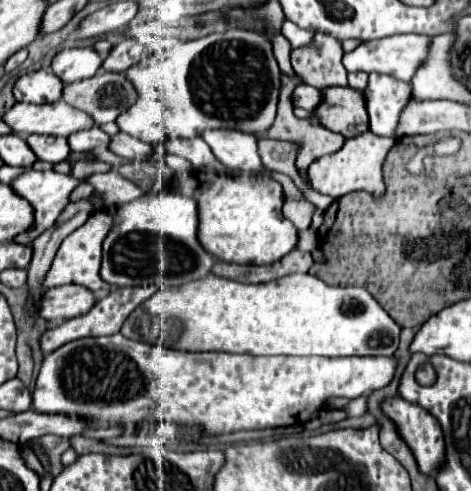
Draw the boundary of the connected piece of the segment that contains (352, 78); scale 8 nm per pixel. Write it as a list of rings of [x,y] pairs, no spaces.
[[[364,72],[348,74],[348,86],[350,88],[356,88],[356,90],[364,92],[366,90],[366,84],[368,84],[368,74],[364,74]]]

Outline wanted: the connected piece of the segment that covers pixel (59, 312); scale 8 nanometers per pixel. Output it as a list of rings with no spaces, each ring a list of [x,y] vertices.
[[[58,286],[54,290],[44,290],[42,300],[38,304],[40,316],[44,320],[70,320],[86,314],[96,304],[92,290],[84,286]]]

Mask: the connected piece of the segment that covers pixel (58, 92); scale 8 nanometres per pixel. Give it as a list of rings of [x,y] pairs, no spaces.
[[[50,70],[28,72],[18,78],[14,84],[14,96],[18,102],[28,104],[50,104],[62,98],[62,80],[56,78]]]

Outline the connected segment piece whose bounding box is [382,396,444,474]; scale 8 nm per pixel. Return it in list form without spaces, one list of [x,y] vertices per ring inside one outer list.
[[[400,396],[386,400],[382,408],[386,416],[396,422],[400,436],[412,448],[418,468],[424,474],[436,472],[438,464],[442,464],[444,454],[444,438],[436,418],[420,406],[402,400]]]

